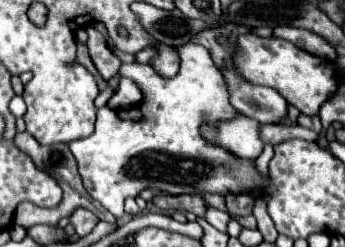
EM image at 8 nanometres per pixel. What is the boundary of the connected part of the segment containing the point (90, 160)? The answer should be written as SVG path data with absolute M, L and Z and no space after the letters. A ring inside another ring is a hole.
M186 43L184 47L176 47L180 57L180 73L174 77L162 77L152 69L152 65L142 63L124 63L120 75L132 79L140 93L142 101L134 109L98 109L96 129L90 137L78 139L70 143L70 151L78 161L78 169L84 181L84 187L92 199L102 203L114 217L122 217L124 199L136 197L142 189L160 189L168 195L184 195L184 193L218 193L218 195L242 195L248 193L254 199L264 197L270 199L270 175L262 175L252 159L238 159L228 149L206 141L200 135L202 125L212 125L220 121L230 121L240 113L230 105L230 91L222 71L212 61L208 49Z

